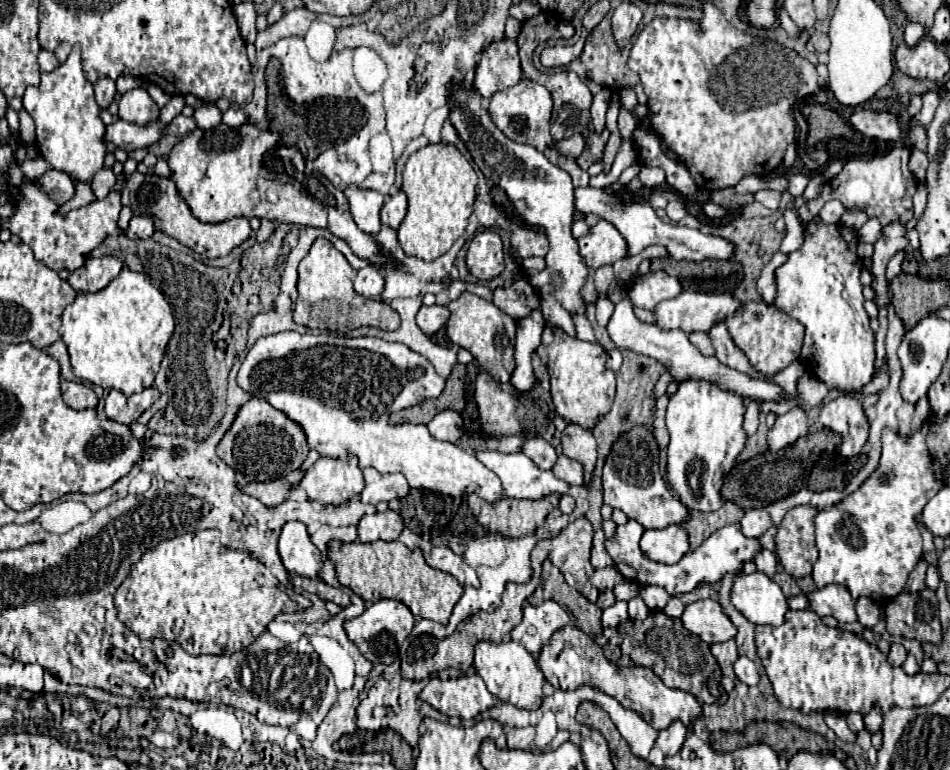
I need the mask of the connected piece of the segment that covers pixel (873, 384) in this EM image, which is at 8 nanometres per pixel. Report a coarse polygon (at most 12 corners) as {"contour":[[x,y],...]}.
{"contour":[[888,363],[878,369],[864,391],[853,396],[862,403],[864,395],[888,387]]}

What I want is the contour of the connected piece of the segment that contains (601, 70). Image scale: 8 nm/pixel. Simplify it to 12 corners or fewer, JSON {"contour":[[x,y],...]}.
{"contour":[[612,11],[568,65],[608,89],[630,85],[646,105],[640,77],[610,31]]}

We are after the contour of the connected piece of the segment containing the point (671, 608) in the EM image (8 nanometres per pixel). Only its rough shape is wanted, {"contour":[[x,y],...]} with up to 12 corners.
{"contour":[[670,597],[662,611],[668,617],[680,617],[684,605],[680,599]]}

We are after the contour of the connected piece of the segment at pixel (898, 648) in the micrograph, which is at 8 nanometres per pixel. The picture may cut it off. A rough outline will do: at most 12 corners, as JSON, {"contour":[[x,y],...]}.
{"contour":[[892,643],[888,663],[902,667],[906,649],[900,643]]}

